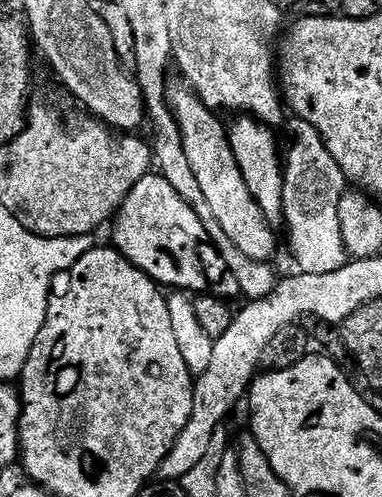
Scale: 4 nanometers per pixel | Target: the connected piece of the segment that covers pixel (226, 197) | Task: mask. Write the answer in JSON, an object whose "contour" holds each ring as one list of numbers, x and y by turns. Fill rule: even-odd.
{"contour":[[187,86,174,87,167,93,167,100,171,105,172,113,176,116,177,124,182,134,182,146,185,147,186,156,189,159,191,169,194,172,198,183,202,186,202,191,206,194,206,200,210,204,210,209,214,212,217,222,226,232,227,237,234,242,247,258,260,261,271,261,271,256,276,252,276,235,270,225,266,222,266,218,262,214,262,210,258,206,258,202,254,202,254,194,250,194,249,187,246,186,246,178,242,178,242,170,238,170,238,162,234,158,234,150,228,141,226,124,219,120,217,113,213,109,208,108,200,101,199,96]]}

